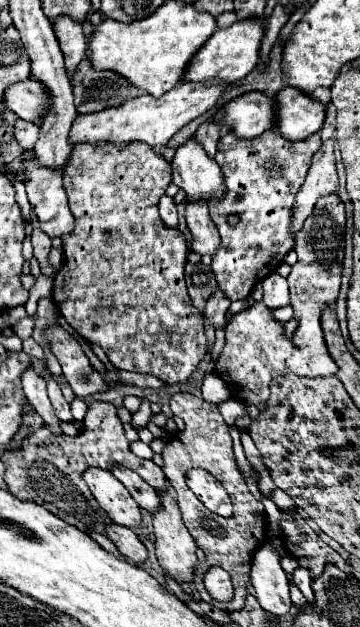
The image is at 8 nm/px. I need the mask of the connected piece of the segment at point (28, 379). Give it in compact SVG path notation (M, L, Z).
M30 365L24 373L22 373L22 387L24 387L24 395L28 397L28 401L32 403L32 407L42 415L44 423L52 427L52 431L62 433L60 427L58 427L58 419L54 415L54 409L52 409L52 403L46 395L46 379L40 377L34 367Z

